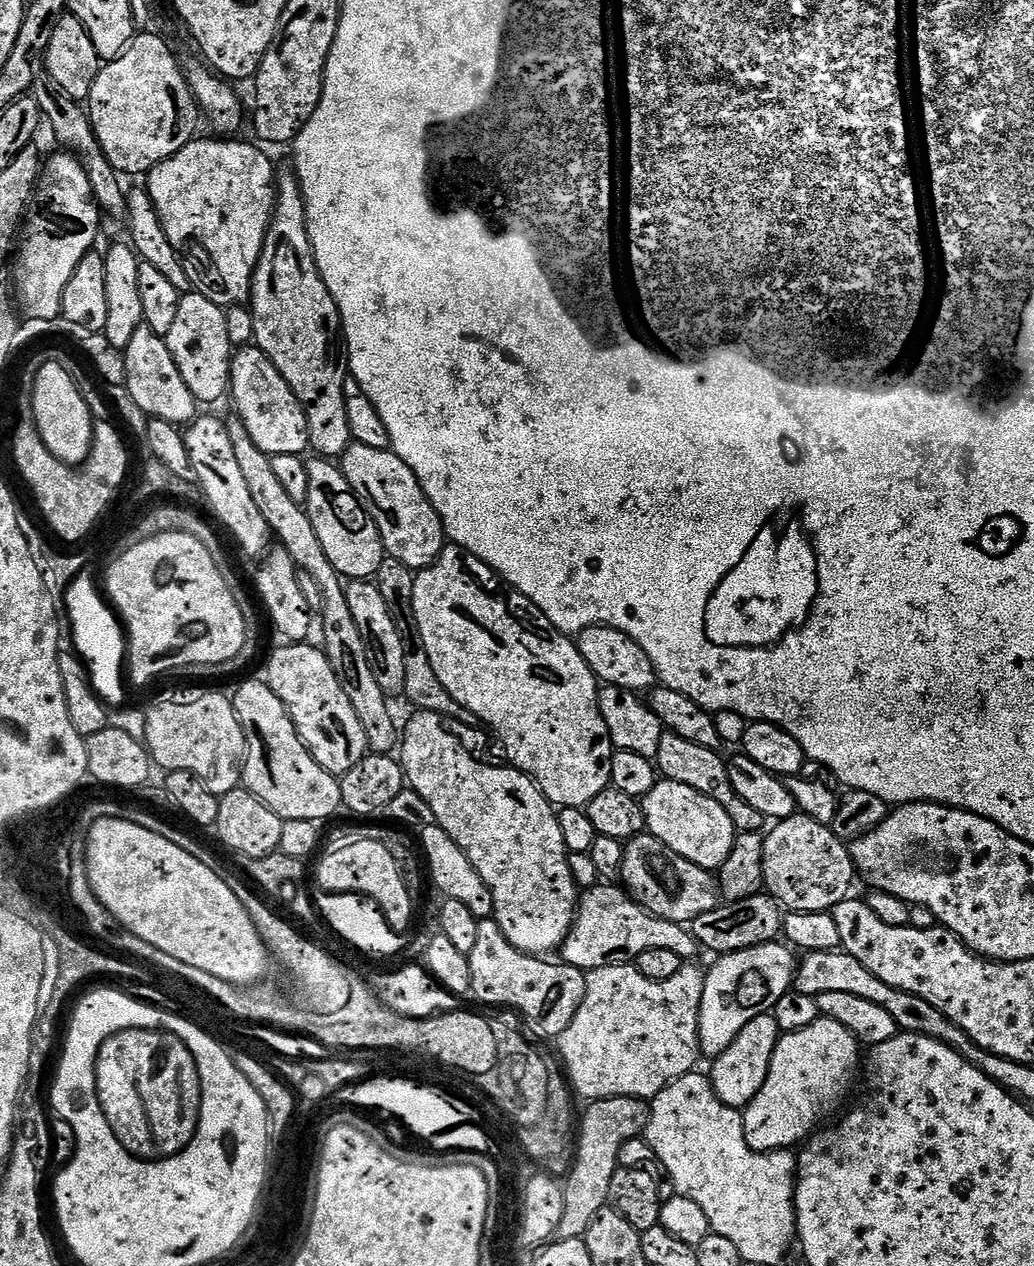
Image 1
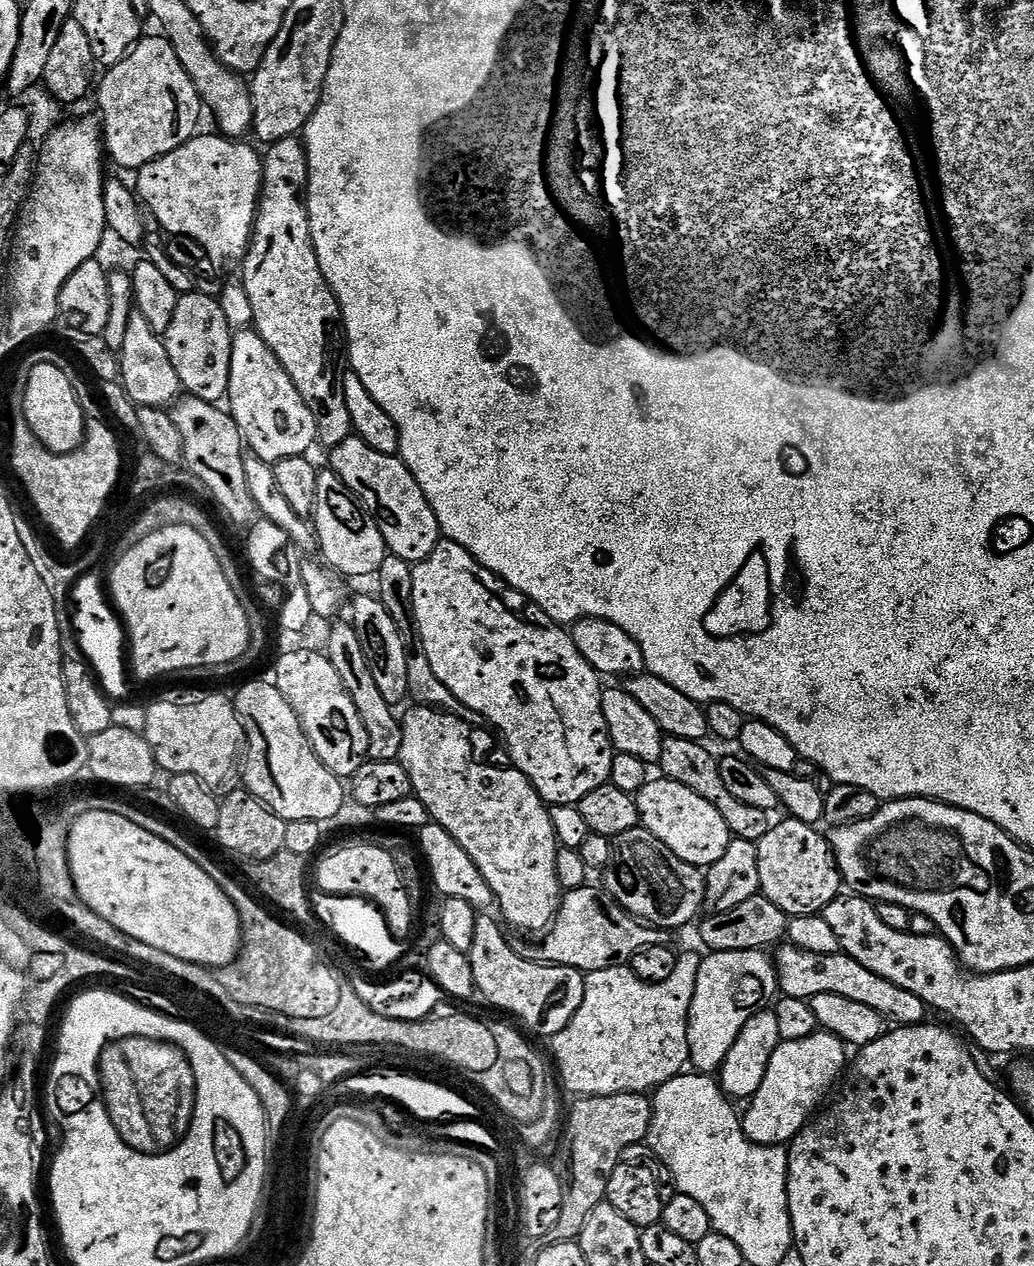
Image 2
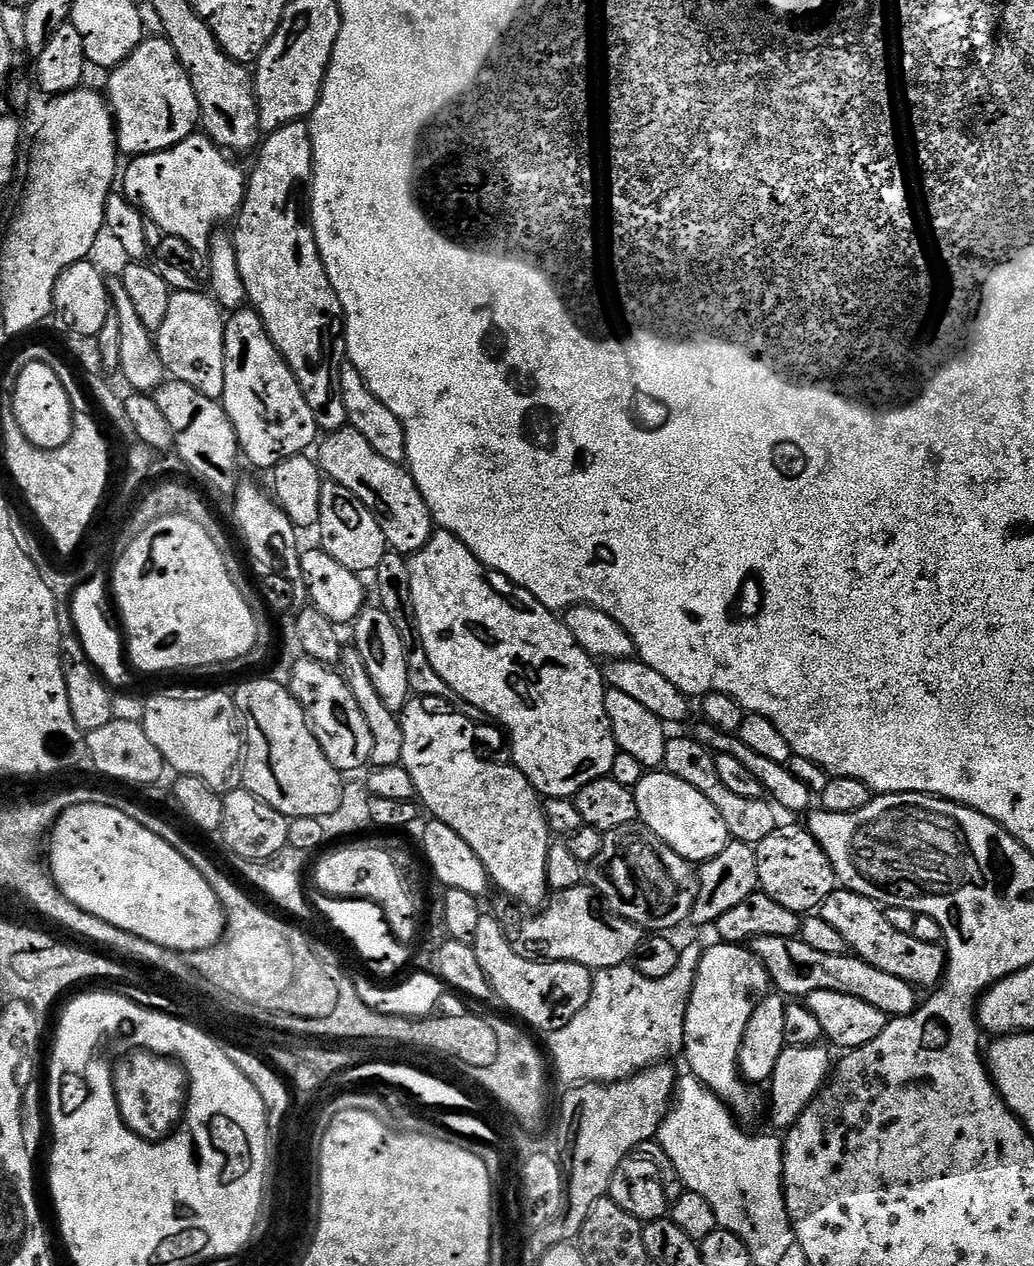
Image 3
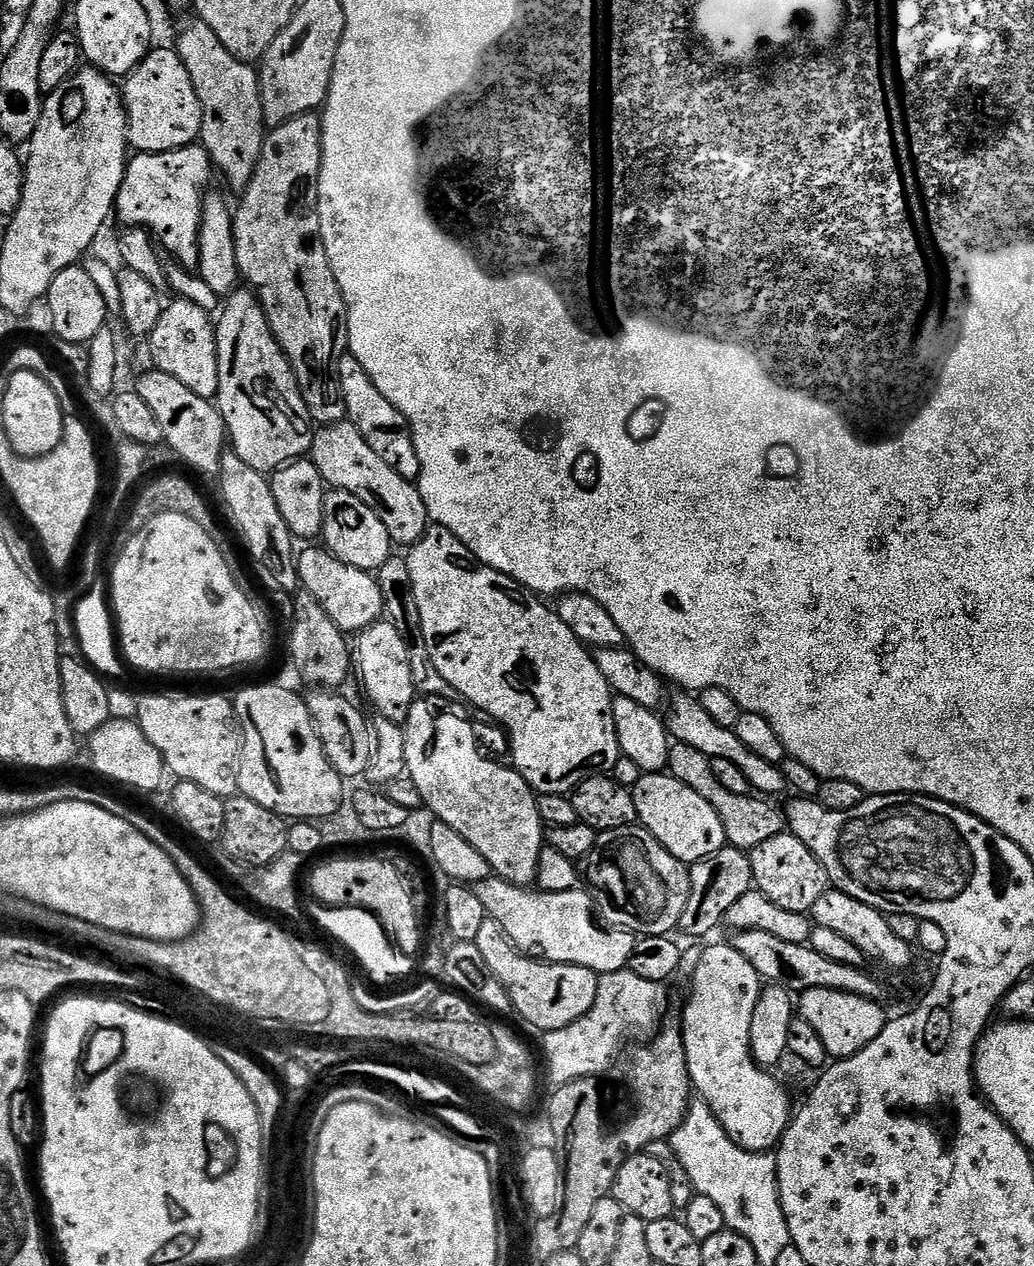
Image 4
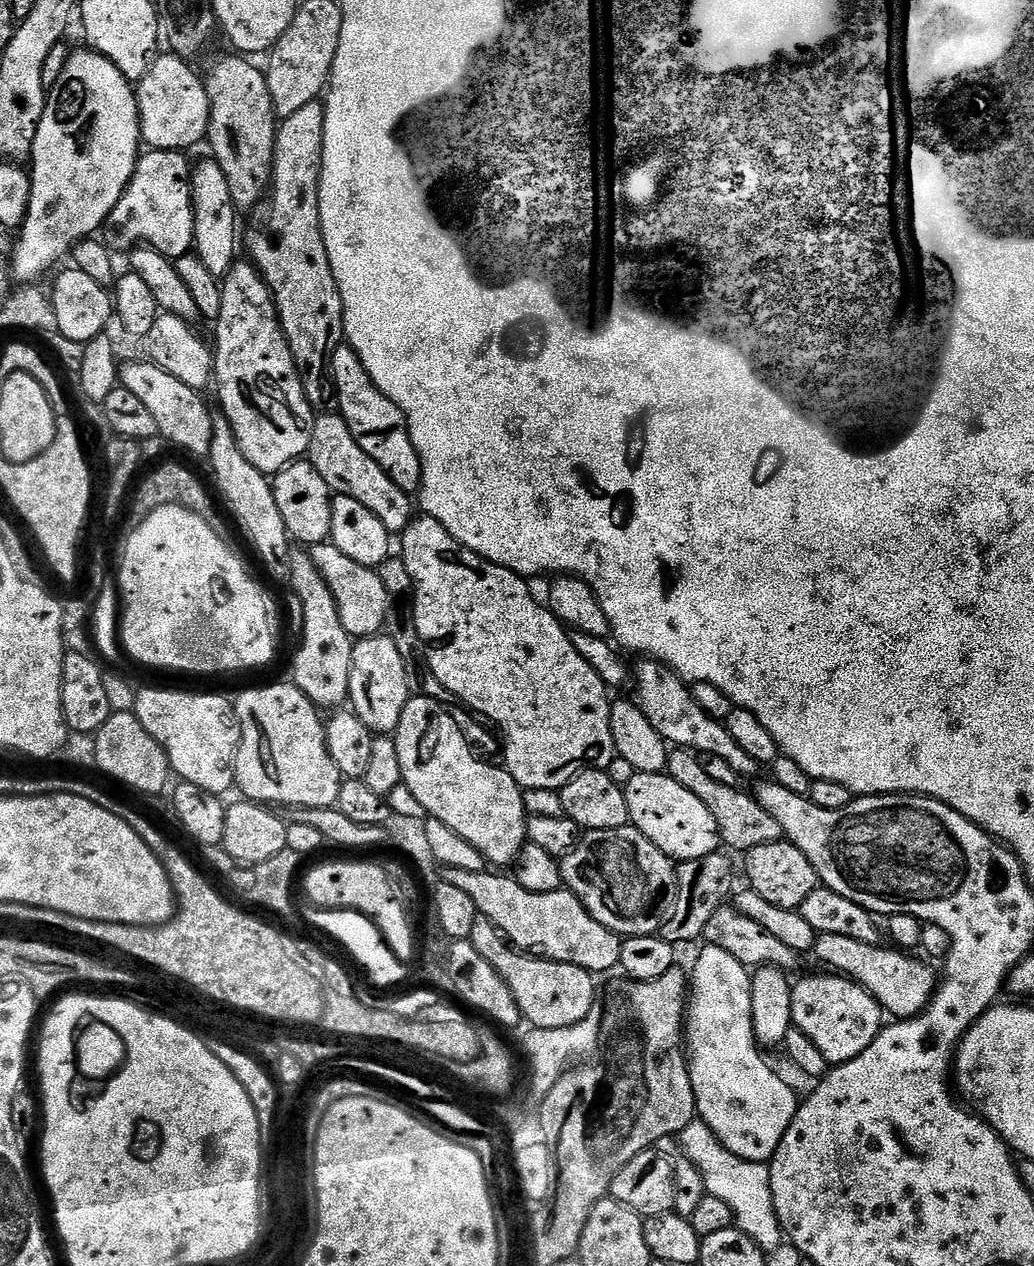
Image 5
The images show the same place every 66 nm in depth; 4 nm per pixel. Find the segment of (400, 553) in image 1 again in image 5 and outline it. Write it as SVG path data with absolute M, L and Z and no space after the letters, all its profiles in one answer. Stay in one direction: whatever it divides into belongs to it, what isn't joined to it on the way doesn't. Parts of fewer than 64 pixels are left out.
M338 414L317 415L313 419L312 437L306 456L335 495L349 496L354 498L354 502L362 502L362 506L366 506L366 510L370 510L370 514L374 514L378 522L382 522L388 533L403 533L413 520L413 497L394 486L386 470L382 470L382 466L378 466L378 462L374 462L374 458L370 458L370 454L362 450L362 446L358 446L354 434L350 434L350 426L346 426L346 422Z

